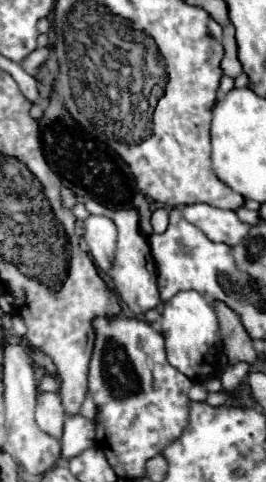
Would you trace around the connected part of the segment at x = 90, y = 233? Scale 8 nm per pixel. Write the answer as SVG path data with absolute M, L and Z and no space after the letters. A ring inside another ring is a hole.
M90 215L86 221L84 239L90 247L90 255L96 267L104 273L110 273L110 265L114 261L116 251L116 225L112 219L102 215Z

